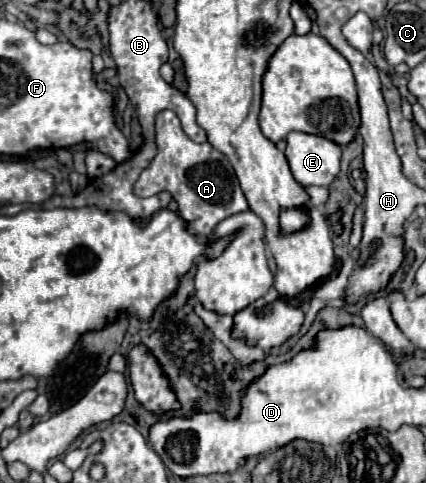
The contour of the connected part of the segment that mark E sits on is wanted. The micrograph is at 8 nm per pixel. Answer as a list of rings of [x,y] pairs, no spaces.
[[[289,133],[285,157],[297,183],[301,183],[303,187],[329,187],[339,173],[341,147],[331,145],[331,141],[327,141],[325,137]]]

